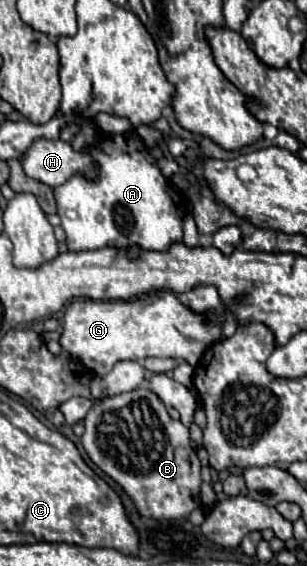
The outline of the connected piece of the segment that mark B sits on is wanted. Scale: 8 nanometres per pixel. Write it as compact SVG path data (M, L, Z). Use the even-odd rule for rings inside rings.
M145 387L97 401L85 417L83 449L131 497L137 511L145 517L157 521L185 519L201 505L201 465L189 447L189 429L181 421L171 421L165 405ZM153 423L161 423L163 433L157 433L159 425L155 429Z

